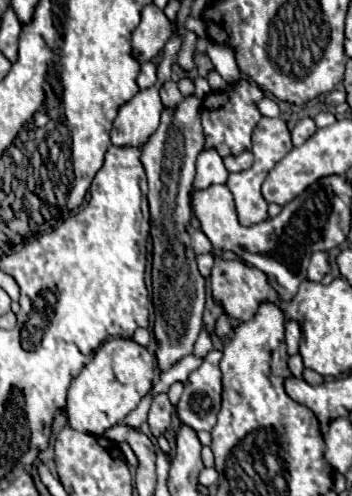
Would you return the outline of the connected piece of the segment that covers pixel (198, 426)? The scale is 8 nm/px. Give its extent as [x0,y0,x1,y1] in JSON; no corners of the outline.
[177,350,221,430]

